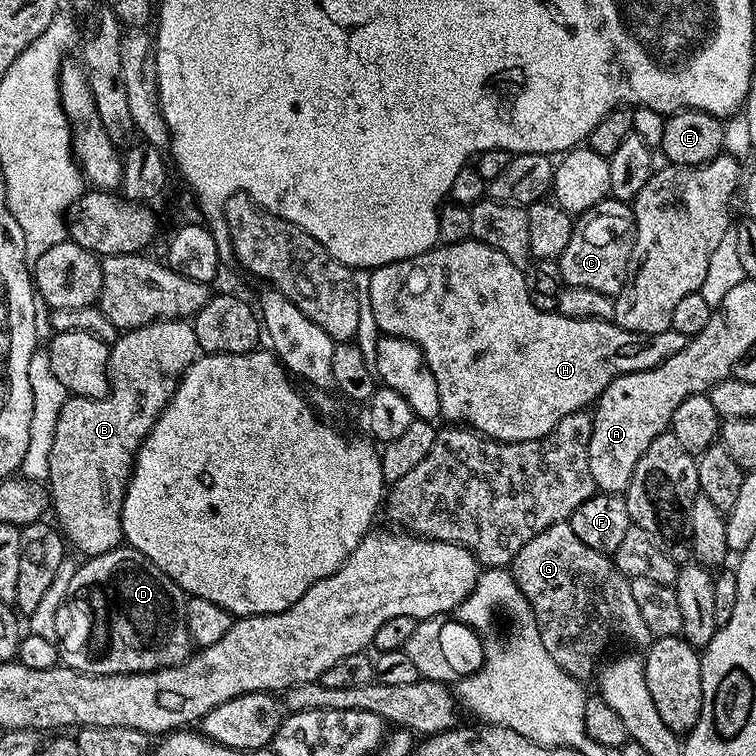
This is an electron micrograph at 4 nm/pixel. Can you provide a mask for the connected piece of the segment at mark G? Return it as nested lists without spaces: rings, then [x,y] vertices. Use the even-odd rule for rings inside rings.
[[[567,522],[551,524],[542,530],[542,534],[530,538],[530,542],[526,542],[526,546],[522,546],[522,550],[518,550],[512,559],[510,571],[516,585],[526,596],[526,602],[530,602],[535,619],[539,616],[642,616],[634,603],[628,577],[617,570],[615,563],[605,553],[590,550],[586,542],[581,542]]]

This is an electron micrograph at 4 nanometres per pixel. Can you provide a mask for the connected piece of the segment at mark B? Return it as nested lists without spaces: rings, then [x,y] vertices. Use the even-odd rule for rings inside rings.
[[[187,319],[182,320],[154,320],[151,324],[143,324],[141,328],[130,328],[121,331],[116,337],[115,344],[111,345],[111,352],[108,360],[108,374],[111,379],[111,388],[104,398],[86,398],[69,395],[68,400],[62,406],[62,414],[58,414],[58,426],[54,426],[54,446],[50,446],[50,470],[48,471],[47,487],[50,489],[50,504],[55,510],[55,519],[62,529],[63,535],[69,541],[76,543],[77,548],[85,552],[85,557],[101,556],[110,550],[121,547],[124,540],[122,530],[122,506],[124,496],[128,492],[128,479],[132,477],[132,466],[136,459],[136,451],[142,446],[142,442],[151,434],[153,426],[158,422],[158,418],[168,408],[168,403],[172,401],[172,396],[176,388],[180,385],[180,377],[184,375],[187,368],[201,355],[198,346],[198,338],[194,334],[191,323]]]

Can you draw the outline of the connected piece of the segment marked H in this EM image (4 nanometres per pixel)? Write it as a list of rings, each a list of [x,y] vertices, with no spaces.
[[[463,240],[457,244],[440,244],[428,252],[418,254],[414,258],[399,260],[393,264],[387,264],[381,268],[371,269],[370,278],[370,307],[374,314],[374,322],[379,331],[385,336],[397,336],[403,340],[414,342],[419,346],[424,356],[424,365],[434,374],[434,382],[438,382],[438,402],[440,403],[440,415],[445,421],[459,422],[461,425],[474,428],[491,440],[505,440],[505,442],[522,442],[523,440],[537,440],[554,426],[562,418],[566,418],[575,412],[583,412],[589,406],[595,405],[600,395],[614,382],[614,378],[645,372],[651,368],[659,368],[666,358],[674,358],[678,350],[688,345],[689,337],[678,334],[673,328],[662,330],[658,334],[638,334],[634,330],[619,328],[612,320],[583,320],[582,318],[570,318],[561,312],[543,312],[530,302],[530,294],[526,294],[526,278],[523,271],[506,254],[486,246],[480,240]]]

